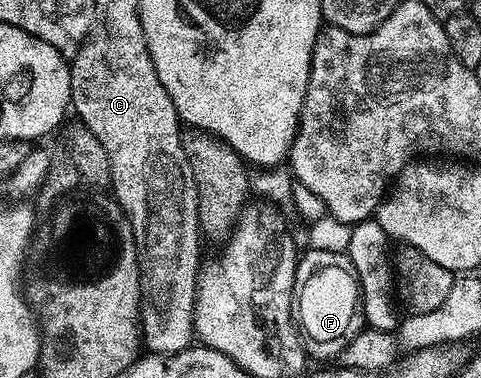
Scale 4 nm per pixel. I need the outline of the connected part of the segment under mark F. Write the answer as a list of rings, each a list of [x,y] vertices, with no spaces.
[[[308,247],[307,253],[298,257],[295,266],[295,291],[293,293],[293,316],[297,321],[298,327],[301,329],[301,339],[303,346],[308,357],[323,360],[319,362],[331,362],[334,358],[342,357],[345,346],[349,346],[349,342],[353,342],[353,338],[357,338],[357,334],[363,331],[365,327],[365,317],[363,315],[363,292],[359,289],[359,279],[357,278],[357,270],[353,266],[350,256],[347,255],[346,251],[336,250],[333,248],[313,248]]]

